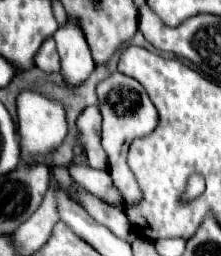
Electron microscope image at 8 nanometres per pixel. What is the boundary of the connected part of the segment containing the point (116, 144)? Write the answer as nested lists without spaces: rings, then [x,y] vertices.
[[[115,72],[107,80],[103,80],[97,86],[97,96],[99,96],[101,114],[103,114],[101,144],[103,144],[105,152],[109,154],[109,174],[111,174],[111,180],[117,186],[117,190],[121,192],[123,200],[127,204],[135,206],[135,202],[141,200],[141,190],[137,186],[137,180],[135,180],[133,172],[129,170],[129,166],[125,166],[127,150],[129,150],[129,144],[133,142],[133,138],[147,136],[147,134],[151,134],[157,128],[157,124],[159,124],[157,108],[149,100],[149,94],[145,92],[145,88],[137,80],[121,74],[121,72]]]

